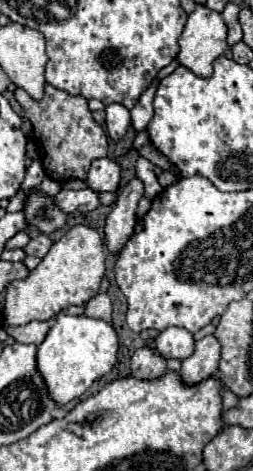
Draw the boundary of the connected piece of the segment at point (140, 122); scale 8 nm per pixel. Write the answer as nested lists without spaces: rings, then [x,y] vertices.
[[[154,80],[146,92],[142,92],[138,104],[132,108],[132,126],[136,128],[136,132],[144,130],[148,126],[148,122],[152,120],[154,116],[154,110],[152,110],[152,100],[154,100],[154,94],[156,94],[156,88],[158,88],[158,80]]]

